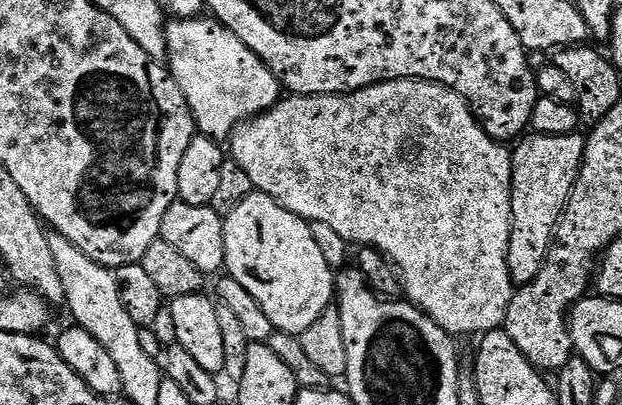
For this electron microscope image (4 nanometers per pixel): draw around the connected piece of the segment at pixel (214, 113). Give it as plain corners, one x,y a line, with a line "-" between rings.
211,17
175,19
172,24
167,27
169,70
181,93
185,93
195,126
202,134
208,135
210,139
226,140
234,136
244,123
264,111
270,111
279,102
281,84
278,77
229,28

